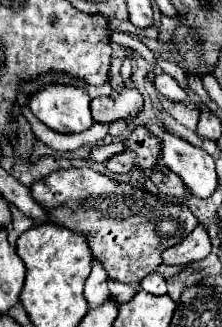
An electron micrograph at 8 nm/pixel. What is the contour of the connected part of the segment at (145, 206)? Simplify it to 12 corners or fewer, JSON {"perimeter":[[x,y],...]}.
{"perimeter":[[90,167],[30,193],[52,223],[90,237],[112,281],[172,277],[162,253],[198,225]]}

